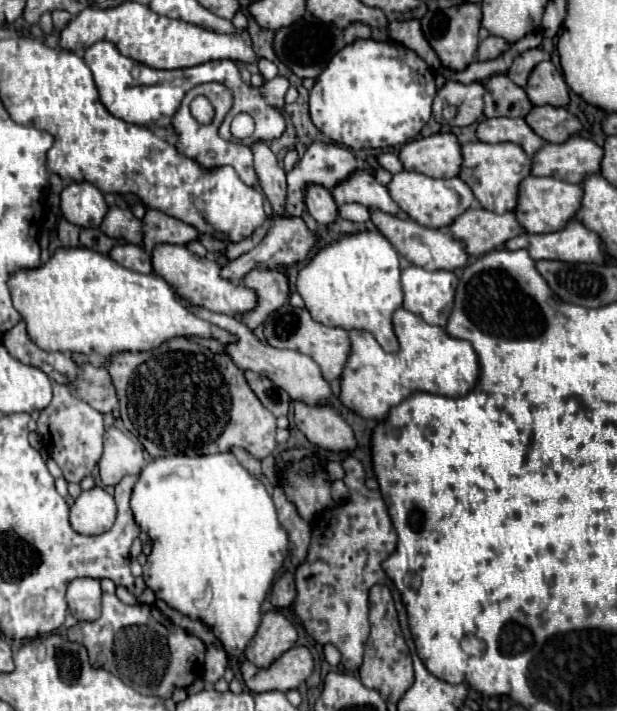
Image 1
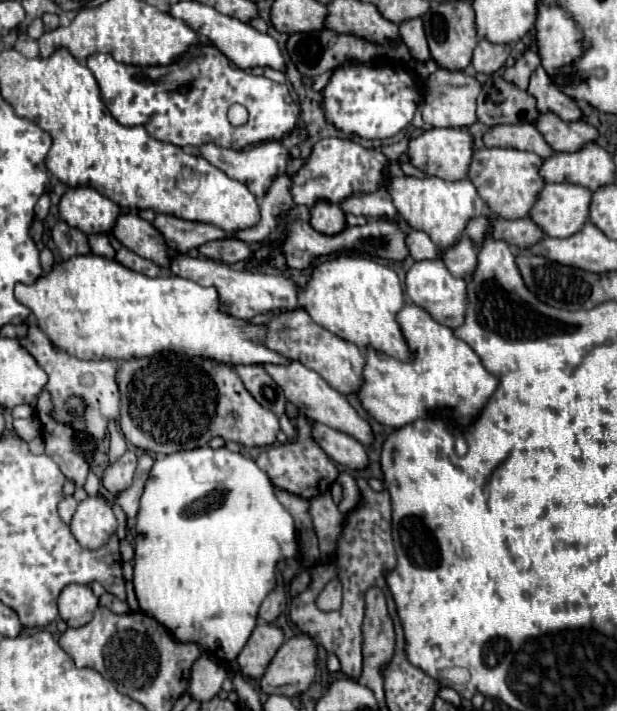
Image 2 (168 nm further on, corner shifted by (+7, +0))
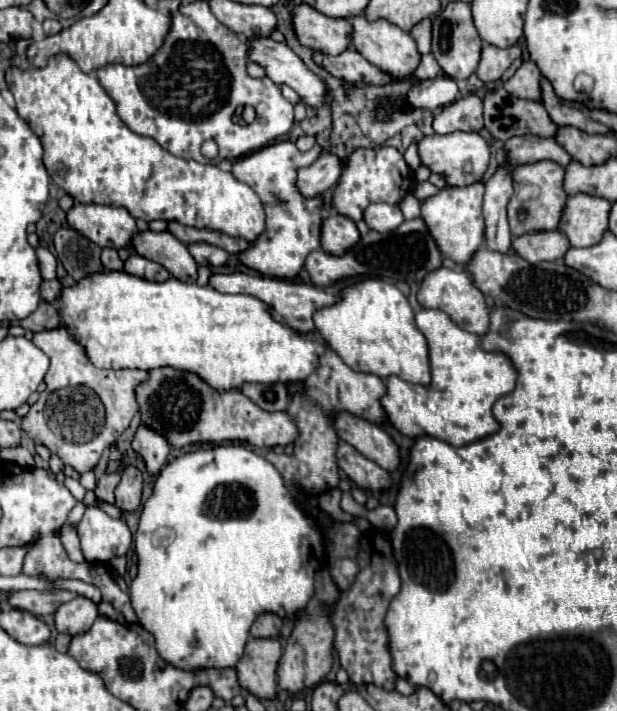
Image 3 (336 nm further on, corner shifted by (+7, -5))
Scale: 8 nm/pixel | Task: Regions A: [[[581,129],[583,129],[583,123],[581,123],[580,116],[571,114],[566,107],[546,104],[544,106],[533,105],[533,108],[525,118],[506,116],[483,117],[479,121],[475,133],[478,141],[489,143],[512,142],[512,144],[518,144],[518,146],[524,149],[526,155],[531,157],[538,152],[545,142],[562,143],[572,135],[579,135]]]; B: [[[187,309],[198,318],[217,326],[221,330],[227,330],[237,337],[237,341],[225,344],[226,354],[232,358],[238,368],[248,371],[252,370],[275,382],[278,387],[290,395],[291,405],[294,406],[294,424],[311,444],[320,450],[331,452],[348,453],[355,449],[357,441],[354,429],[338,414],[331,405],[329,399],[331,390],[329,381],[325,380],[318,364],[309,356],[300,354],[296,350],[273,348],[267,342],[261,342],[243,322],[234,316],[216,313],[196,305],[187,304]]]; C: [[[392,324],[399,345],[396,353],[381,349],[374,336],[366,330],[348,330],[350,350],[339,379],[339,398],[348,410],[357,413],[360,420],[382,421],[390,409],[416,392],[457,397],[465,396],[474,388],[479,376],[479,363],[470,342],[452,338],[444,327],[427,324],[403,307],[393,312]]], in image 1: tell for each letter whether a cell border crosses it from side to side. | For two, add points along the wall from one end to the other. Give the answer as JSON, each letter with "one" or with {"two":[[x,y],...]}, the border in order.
{"A":{"two":[[525,118],[527,125],[544,142]]},"B":{"two":[[291,400],[305,401],[309,404],[328,403]]},"C":"one"}

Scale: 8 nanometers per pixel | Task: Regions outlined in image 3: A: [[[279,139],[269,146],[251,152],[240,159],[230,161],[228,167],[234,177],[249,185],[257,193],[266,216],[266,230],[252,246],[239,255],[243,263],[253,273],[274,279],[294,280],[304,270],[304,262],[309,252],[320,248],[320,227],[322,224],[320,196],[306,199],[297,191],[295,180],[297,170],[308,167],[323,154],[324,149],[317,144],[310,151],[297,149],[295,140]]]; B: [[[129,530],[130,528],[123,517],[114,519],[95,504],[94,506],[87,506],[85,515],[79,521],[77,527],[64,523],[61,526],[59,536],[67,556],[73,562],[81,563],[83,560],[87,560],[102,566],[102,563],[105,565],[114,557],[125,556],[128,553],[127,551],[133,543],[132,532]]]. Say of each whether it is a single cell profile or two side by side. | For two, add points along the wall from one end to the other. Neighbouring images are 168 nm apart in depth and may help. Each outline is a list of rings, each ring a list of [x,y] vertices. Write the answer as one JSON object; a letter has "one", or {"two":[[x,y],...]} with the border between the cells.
{"A":"one","B":{"two":[[76,527],[75,530],[78,534],[79,546],[84,559]]}}

